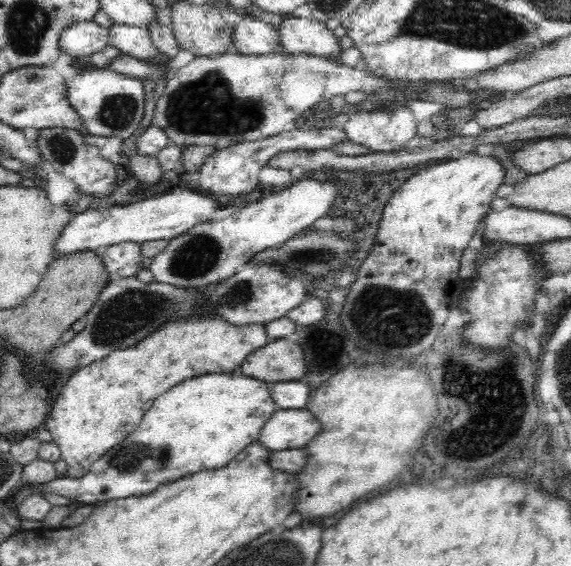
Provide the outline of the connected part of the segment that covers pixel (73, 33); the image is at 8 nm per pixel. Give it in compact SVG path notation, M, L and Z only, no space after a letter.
M93 20L69 24L61 31L59 39L60 52L65 52L77 60L99 52L109 44L107 29Z

